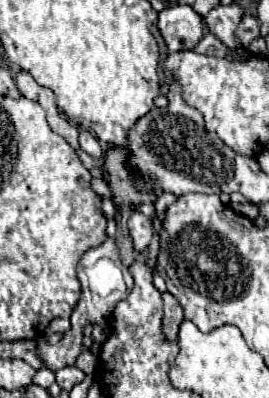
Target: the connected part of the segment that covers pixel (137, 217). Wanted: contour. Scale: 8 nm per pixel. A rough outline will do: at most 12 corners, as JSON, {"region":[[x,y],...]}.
{"region":[[136,210],[128,220],[134,248],[144,252],[154,234],[152,220]]}

